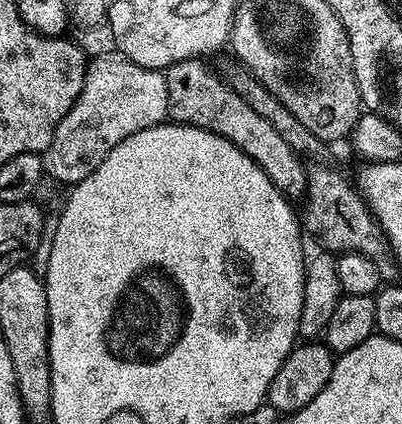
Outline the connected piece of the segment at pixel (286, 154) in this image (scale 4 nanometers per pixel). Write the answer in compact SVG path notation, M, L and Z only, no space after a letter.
M187 58L163 71L169 94L167 117L183 126L197 126L230 140L230 144L246 152L246 156L260 165L262 172L270 176L272 183L288 199L303 199L308 191L308 171L302 158L278 136L274 125L254 112L239 91L229 84L227 86L204 62L207 61Z

